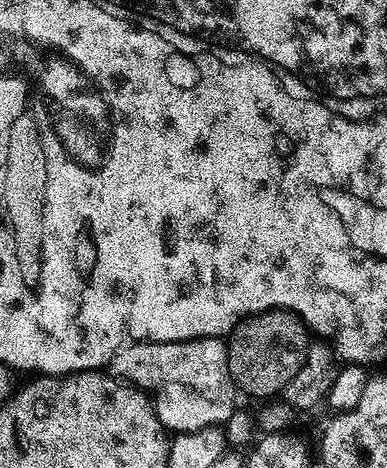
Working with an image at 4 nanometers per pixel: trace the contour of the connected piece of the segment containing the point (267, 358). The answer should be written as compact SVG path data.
M275 308L272 312L261 312L255 316L250 316L242 323L234 327L226 340L226 353L228 354L228 370L230 376L234 379L235 389L246 396L255 396L256 399L262 400L265 396L268 398L277 397L296 378L296 370L306 357L306 350L312 343L311 333L308 331L302 320L295 312L285 312L282 308Z

